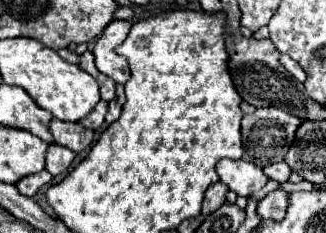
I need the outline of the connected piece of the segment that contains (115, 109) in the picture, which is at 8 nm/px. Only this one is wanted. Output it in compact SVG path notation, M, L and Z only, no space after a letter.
M117 86L117 94L109 102L109 112L107 112L107 118L105 118L107 124L111 124L111 122L115 122L119 118L123 104L125 104L125 90L123 90L123 86Z

